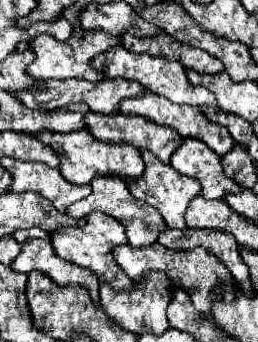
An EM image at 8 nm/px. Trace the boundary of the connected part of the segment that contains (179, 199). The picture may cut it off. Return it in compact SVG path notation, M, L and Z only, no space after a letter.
M141 150L141 158L145 162L145 172L141 178L127 178L125 184L129 188L129 192L137 198L147 202L149 206L157 208L161 218L165 220L165 224L169 228L177 228L177 230L185 230L185 220L183 214L191 202L191 198L199 196L201 192L201 184L195 178L189 178L185 174L179 174L177 170L173 170L169 164L159 162L159 158L155 158L149 150Z

